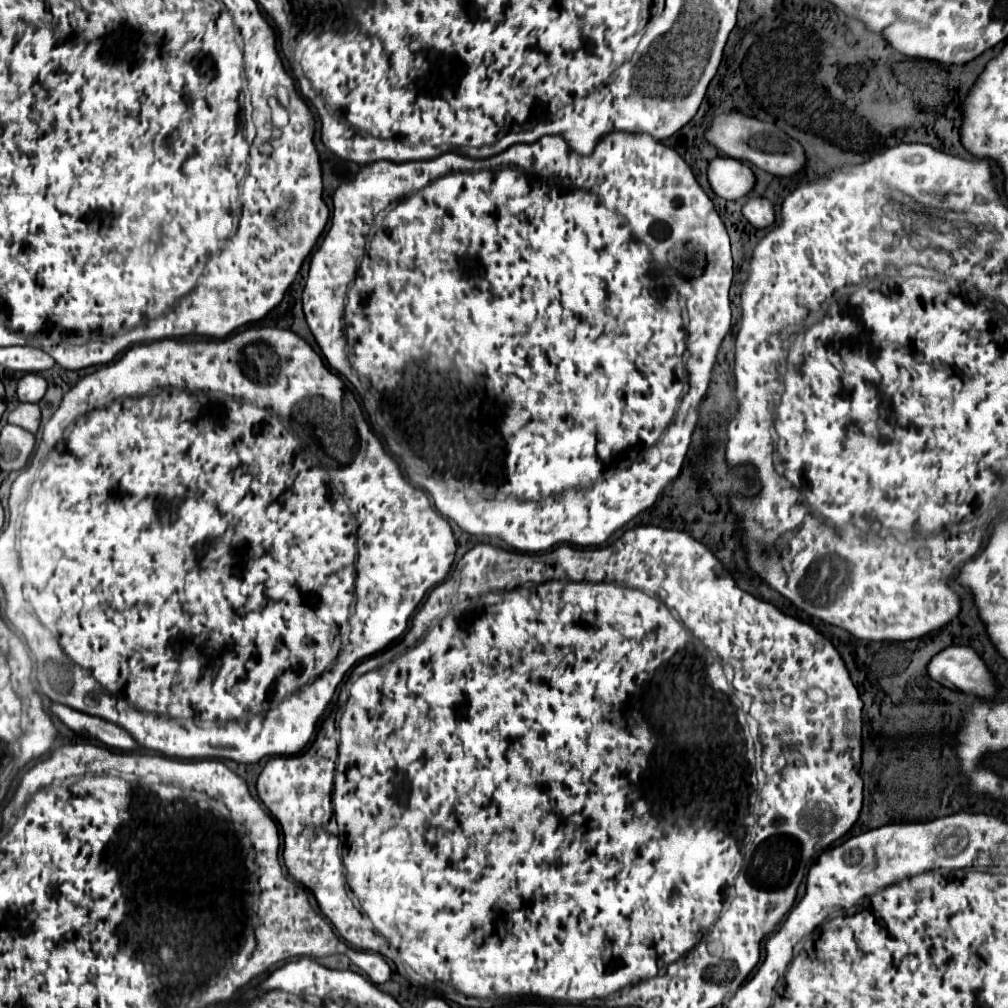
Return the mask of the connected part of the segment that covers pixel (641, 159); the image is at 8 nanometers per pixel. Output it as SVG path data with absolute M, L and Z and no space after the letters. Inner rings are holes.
M612 132L612 134L606 134L604 138L598 140L596 148L592 154L588 156L582 156L578 154L576 150L572 150L566 140L560 136L560 134L554 134L554 136L542 136L538 142L534 144L516 144L516 146L510 146L506 152L502 154L496 154L488 160L474 160L474 158L468 158L468 156L460 156L460 154L454 154L454 152L448 152L448 154L440 154L438 158L432 158L432 160L418 160L418 162L402 162L402 164L392 164L392 162L374 162L374 164L368 164L368 166L360 166L358 174L354 180L350 182L344 182L338 186L338 190L334 192L332 196L332 202L334 202L334 212L332 212L332 222L330 222L330 228L320 244L320 248L312 254L312 260L310 260L310 274L308 274L308 280L306 280L306 286L304 286L304 292L302 292L302 306L304 306L304 316L306 316L306 322L308 322L308 328L310 332L314 334L326 362L330 364L332 370L336 370L338 374L344 374L351 384L356 389L368 389L370 392L370 398L362 398L364 402L364 410L368 412L368 416L372 418L372 428L378 430L384 438L384 442L388 444L390 452L402 460L402 466L404 470L408 472L408 478L410 482L418 484L420 488L424 488L426 492L432 494L434 498L434 506L436 510L448 518L448 520L454 520L464 532L472 536L488 536L488 538L498 538L508 550L516 550L516 552L544 552L544 550L550 550L552 546L558 546L558 544L574 544L574 546L602 546L604 542L608 542L608 538L624 528L630 520L634 520L640 512L648 510L656 500L658 496L662 494L662 490L674 482L686 462L686 456L688 456L688 448L690 448L690 442L692 442L692 434L694 434L694 428L698 426L698 408L700 408L700 402L704 400L706 396L706 390L710 386L710 380L712 380L712 368L716 364L716 356L718 356L718 350L720 350L720 344L722 340L726 338L726 334L730 332L730 324L732 324L732 314L730 314L730 300L728 300L728 290L730 290L730 284L732 284L732 254L730 254L730 238L728 238L728 232L726 232L726 226L722 222L722 218L718 216L718 212L714 210L714 204L712 200L706 196L706 192L700 188L700 184L696 182L692 170L688 168L688 164L668 146L656 142L654 138L650 138L648 134L630 134L630 132ZM380 210L386 210L386 216L382 218L382 224L376 228L372 240L370 240L370 246L366 250L366 236L374 224L374 218L376 214L380 214ZM636 230L668 230L668 246L672 244L672 248L676 248L676 254L680 254L680 258L676 260L676 264L670 266L670 282L674 284L676 292L672 290L660 291L667 289L658 285L656 278L668 278L668 264L662 262L664 258L652 254L656 250L656 238L648 238L648 234L636 234ZM344 300L345 312L355 312L358 316L358 338L356 340L348 340L346 336L346 324L344 324ZM684 384L688 384L688 394L682 396L684 392Z

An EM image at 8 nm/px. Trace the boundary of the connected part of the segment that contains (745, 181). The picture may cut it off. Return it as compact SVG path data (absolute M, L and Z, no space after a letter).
M714 158L706 172L712 190L726 200L738 200L746 196L754 186L752 170L732 158Z

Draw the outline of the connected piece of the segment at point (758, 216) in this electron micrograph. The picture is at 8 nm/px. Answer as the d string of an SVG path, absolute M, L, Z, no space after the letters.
M760 196L748 198L746 204L742 206L742 214L754 228L766 228L774 222L772 204L766 198L760 198Z

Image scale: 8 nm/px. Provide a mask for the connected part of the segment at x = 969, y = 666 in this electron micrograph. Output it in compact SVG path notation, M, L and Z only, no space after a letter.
M970 646L944 648L930 658L926 672L946 688L972 692L982 698L994 694L994 678Z

